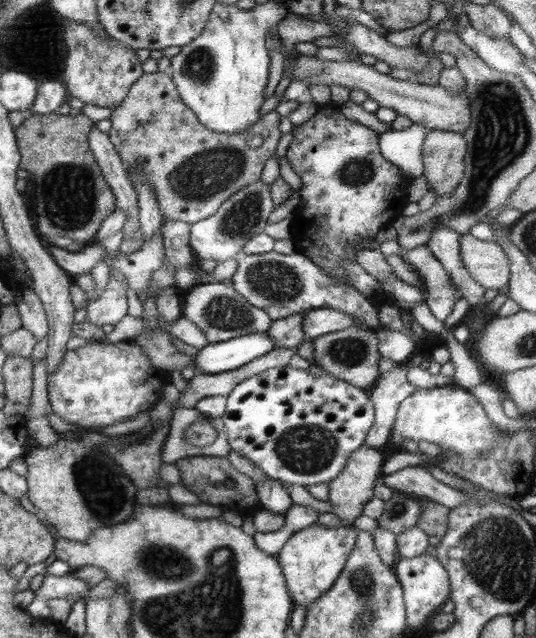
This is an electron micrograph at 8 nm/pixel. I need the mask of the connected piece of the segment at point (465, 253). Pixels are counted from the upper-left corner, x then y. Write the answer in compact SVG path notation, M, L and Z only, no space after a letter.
M461 234L459 255L470 277L484 289L498 289L510 281L510 260L500 245Z

